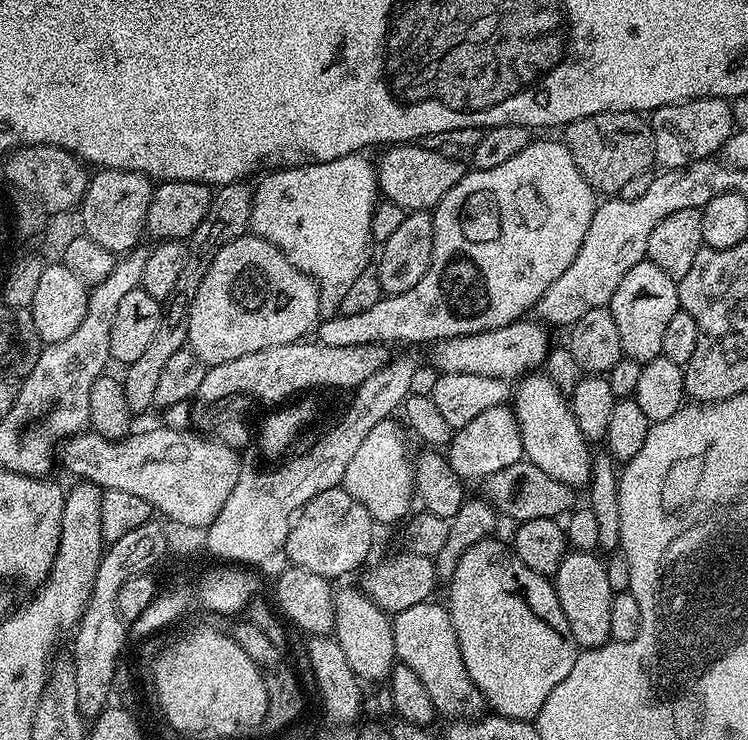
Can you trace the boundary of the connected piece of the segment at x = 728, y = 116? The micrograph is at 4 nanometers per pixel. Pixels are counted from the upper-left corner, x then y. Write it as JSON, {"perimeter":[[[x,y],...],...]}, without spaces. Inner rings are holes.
{"perimeter":[[[703,96],[697,100],[684,100],[680,104],[667,104],[650,116],[652,154],[657,165],[664,170],[685,168],[696,160],[715,157],[732,136],[732,105],[719,96]]]}

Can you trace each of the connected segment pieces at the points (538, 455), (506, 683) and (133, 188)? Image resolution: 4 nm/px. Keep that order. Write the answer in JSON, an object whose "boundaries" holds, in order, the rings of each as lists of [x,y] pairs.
{"boundaries":[[[[529,374],[515,385],[514,400],[515,396],[514,411],[520,427],[524,459],[550,474],[550,478],[569,484],[574,490],[583,489],[590,478],[594,452],[588,449],[591,448],[590,442],[582,430],[578,430],[578,422],[574,422],[572,406],[565,393],[556,388],[546,374]]],[[[496,539],[474,542],[474,546],[462,554],[450,581],[452,589],[448,592],[447,609],[458,634],[462,662],[466,662],[474,686],[482,690],[487,707],[495,715],[532,722],[542,710],[542,702],[550,698],[550,690],[574,670],[578,645],[572,637],[570,622],[566,622],[566,614],[562,614],[553,581],[530,570],[505,541],[504,545]]],[[[101,168],[91,173],[84,199],[78,205],[80,220],[84,223],[83,235],[89,236],[98,246],[106,246],[106,250],[117,254],[127,254],[141,243],[140,235],[145,235],[146,210],[150,210],[150,198],[154,184],[141,172],[131,172],[121,168]]]]}

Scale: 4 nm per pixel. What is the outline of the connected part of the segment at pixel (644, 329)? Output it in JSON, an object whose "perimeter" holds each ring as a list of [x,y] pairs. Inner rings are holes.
{"perimeter":[[[645,258],[634,266],[618,282],[618,290],[614,290],[614,298],[610,305],[614,326],[618,326],[618,338],[629,360],[653,360],[658,358],[662,350],[662,337],[670,318],[681,311],[678,298],[678,284],[666,270],[658,270],[652,261]]]}

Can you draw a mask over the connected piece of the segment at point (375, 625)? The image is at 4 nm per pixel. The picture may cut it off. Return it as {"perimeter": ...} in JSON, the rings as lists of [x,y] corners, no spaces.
{"perimeter":[[[359,587],[356,588],[344,588],[341,592],[339,589],[335,593],[334,638],[338,646],[342,646],[342,654],[346,654],[346,662],[350,662],[350,670],[354,670],[354,674],[361,682],[368,682],[368,680],[384,682],[392,673],[393,666],[398,663],[394,650],[392,621],[389,613],[380,609]]]}

